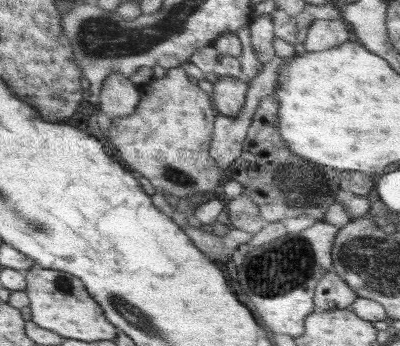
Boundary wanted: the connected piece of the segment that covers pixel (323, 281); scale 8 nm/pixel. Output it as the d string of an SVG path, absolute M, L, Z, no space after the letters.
M334 271L325 273L315 287L313 312L325 312L333 309L349 308L358 296L344 283Z

